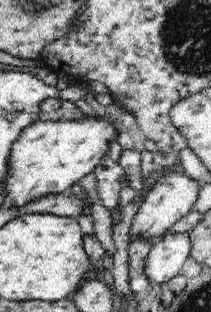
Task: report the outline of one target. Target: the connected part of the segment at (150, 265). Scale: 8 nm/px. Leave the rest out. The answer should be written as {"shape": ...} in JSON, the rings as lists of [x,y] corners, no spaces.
{"shape":[[[174,232],[156,240],[144,262],[144,273],[151,284],[175,281],[182,268],[190,264],[190,247],[187,232]]]}

